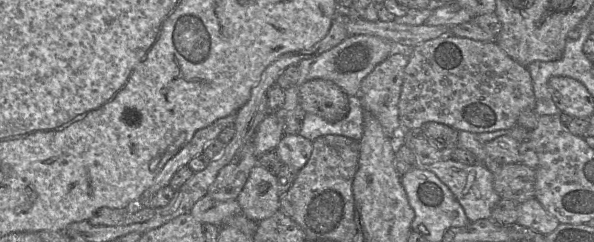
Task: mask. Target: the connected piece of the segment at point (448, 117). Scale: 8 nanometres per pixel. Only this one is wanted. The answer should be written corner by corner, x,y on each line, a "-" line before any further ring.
442,35
410,49
398,109
404,130
421,129
425,123
436,122
457,131
480,134
511,129
521,112
535,109
535,96
528,68
509,57
496,40
484,42

